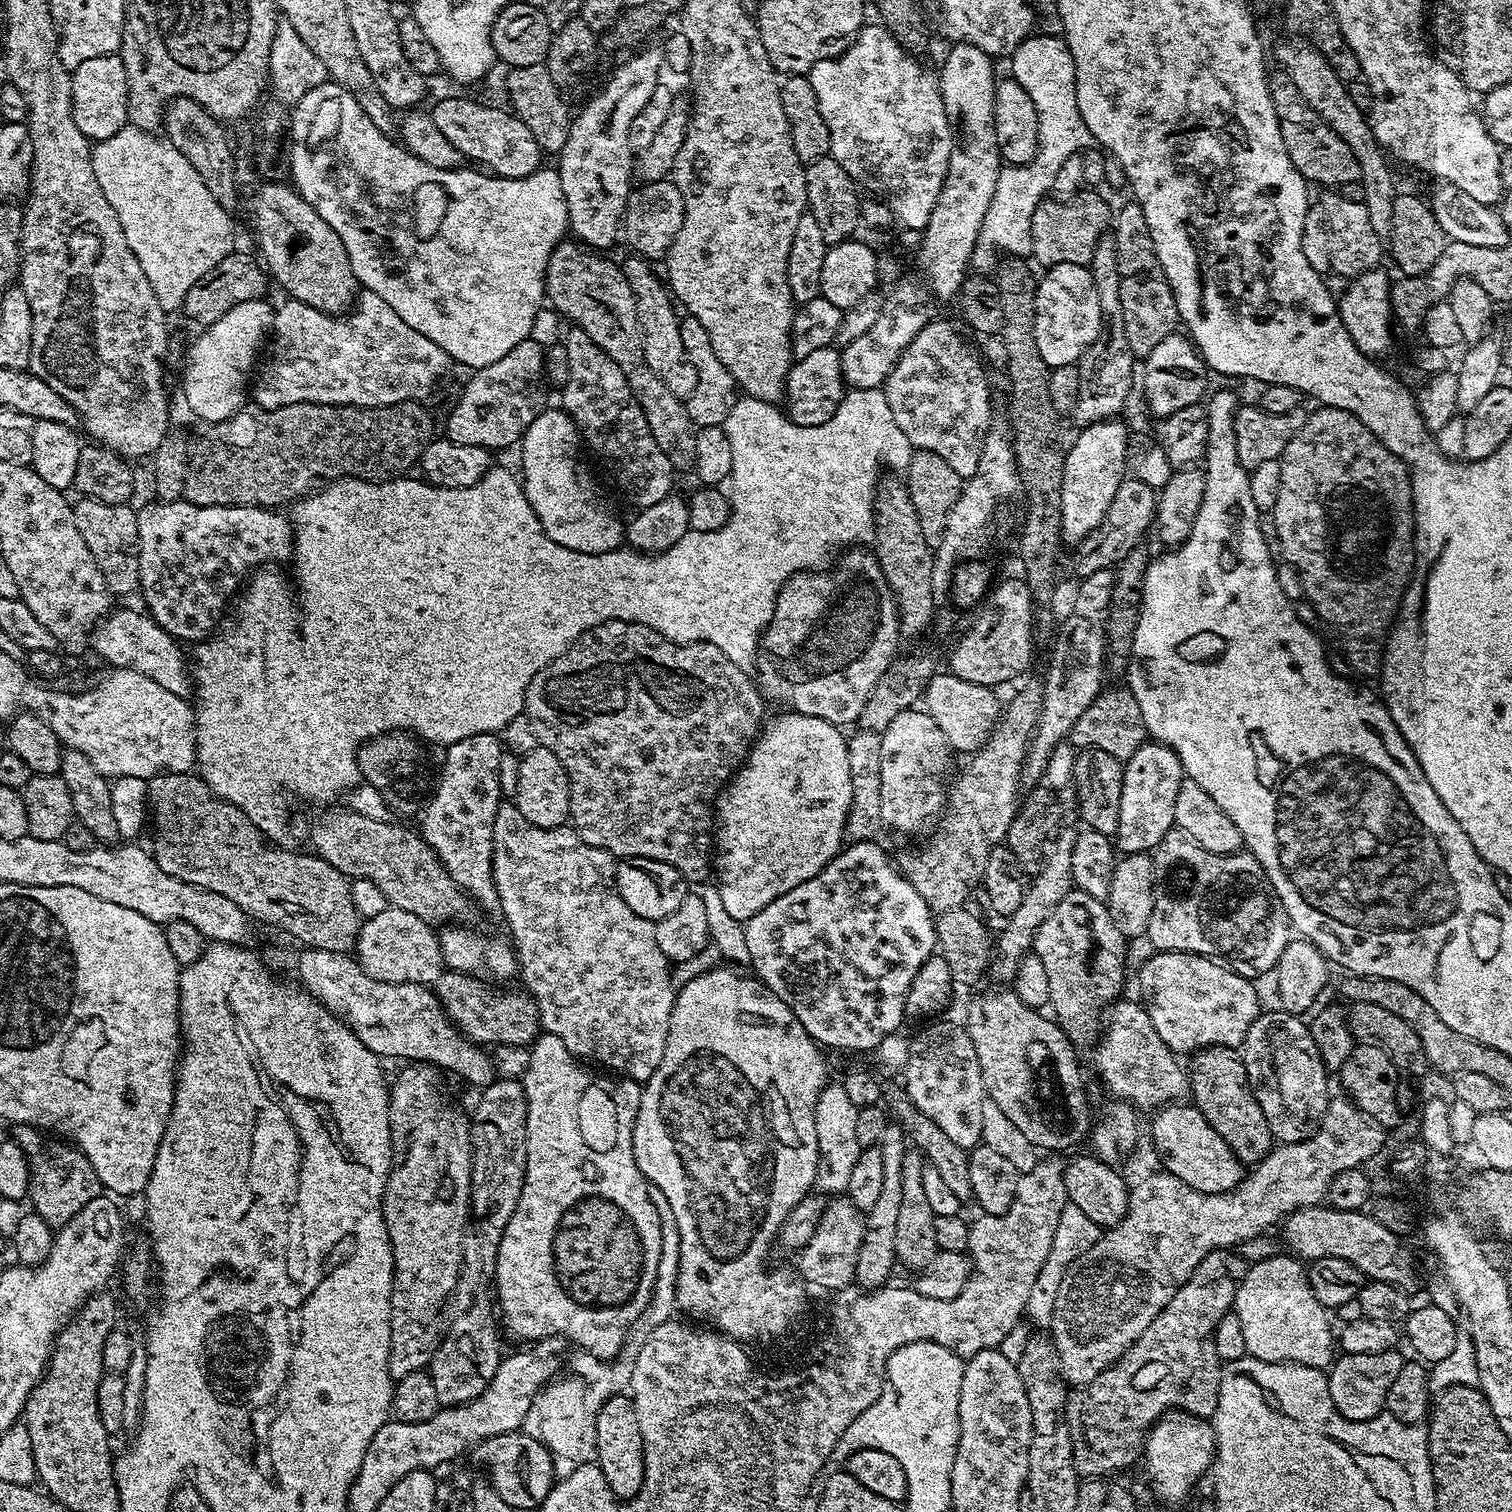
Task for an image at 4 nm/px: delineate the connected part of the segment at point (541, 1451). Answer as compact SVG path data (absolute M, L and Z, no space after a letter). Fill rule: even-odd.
M521 1430L486 1438L471 1449L470 1456L473 1456L489 1472L487 1475L491 1484L499 1490L502 1498L506 1498L506 1502L513 1510L539 1509L550 1494L554 1483L552 1454L541 1440L527 1431Z

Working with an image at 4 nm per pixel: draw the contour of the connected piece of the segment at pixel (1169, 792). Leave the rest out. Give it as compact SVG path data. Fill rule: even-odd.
M1148 740L1134 752L1129 760L1125 761L1123 770L1122 797L1119 798L1119 824L1116 827L1114 844L1117 851L1123 855L1140 852L1149 853L1167 839L1166 834L1175 825L1174 807L1177 802L1178 790L1184 779L1181 760L1172 748Z

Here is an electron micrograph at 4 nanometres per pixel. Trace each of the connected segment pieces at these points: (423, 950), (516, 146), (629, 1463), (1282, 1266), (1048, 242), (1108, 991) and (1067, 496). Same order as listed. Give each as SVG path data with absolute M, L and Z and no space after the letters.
M389 907L382 914L367 917L361 923L354 956L361 967L378 980L388 983L420 983L435 985L444 971L444 955L437 929L418 914Z
M448 96L437 102L436 109L431 109L430 115L438 130L450 138L461 157L468 159L469 156L472 159L469 161L487 166L497 176L522 178L541 167L542 149L530 126L526 126L526 122L505 108L491 108L488 104L467 100L464 96Z
M617 1394L604 1402L598 1416L596 1449L597 1463L613 1494L627 1500L636 1497L645 1480L644 1429L642 1414L629 1395Z
M1277 1254L1255 1261L1256 1264L1237 1285L1234 1313L1239 1316L1246 1338L1247 1353L1262 1361L1304 1364L1321 1370L1329 1369L1335 1363L1338 1348L1336 1334L1328 1316L1327 1305L1320 1303L1309 1283L1307 1267L1293 1255Z
M1080 190L1075 195L1069 195L1063 202L1059 204L1059 199L1045 198L1037 206L1033 218L1032 230L1032 251L1031 255L1036 256L1036 260L1043 266L1051 266L1053 264L1083 264L1091 265L1094 258L1094 250L1098 246L1098 242L1106 235L1110 228L1110 221L1113 219L1113 209L1108 209L1108 204L1099 196L1096 190Z
M1074 888L1064 896L1055 911L1036 928L1033 953L1044 964L1050 985L1050 1006L1063 1032L1078 1048L1091 1047L1101 1035L1104 1009L1121 997L1126 978L1126 944L1128 938L1118 929L1105 901L1091 898L1090 894Z
M1123 419L1100 420L1096 424L1081 427L1076 433L1072 449L1064 459L1062 478L1062 522L1060 531L1063 539L1083 542L1103 525L1118 494L1119 484L1125 480L1126 465L1129 463L1130 437Z

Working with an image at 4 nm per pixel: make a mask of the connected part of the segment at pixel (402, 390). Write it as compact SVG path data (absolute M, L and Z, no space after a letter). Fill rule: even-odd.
M376 292L359 293L353 316L323 312L291 298L285 301L276 308L276 317L270 326L273 333L276 331L272 357L265 362L260 377L254 380L255 403L261 408L291 404L353 404L355 408L377 408L407 400L424 402L448 372L448 353L426 338L426 334L418 334L418 330L408 326Z

